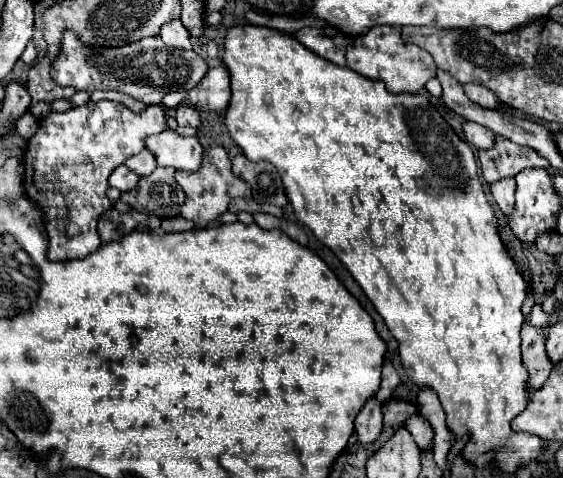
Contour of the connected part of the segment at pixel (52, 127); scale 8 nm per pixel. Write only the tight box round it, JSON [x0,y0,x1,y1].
[24,101,166,261]

